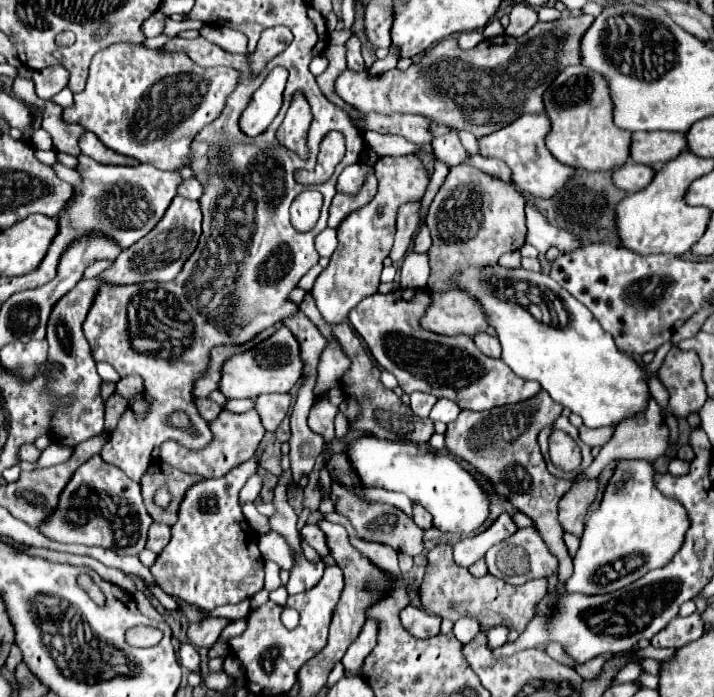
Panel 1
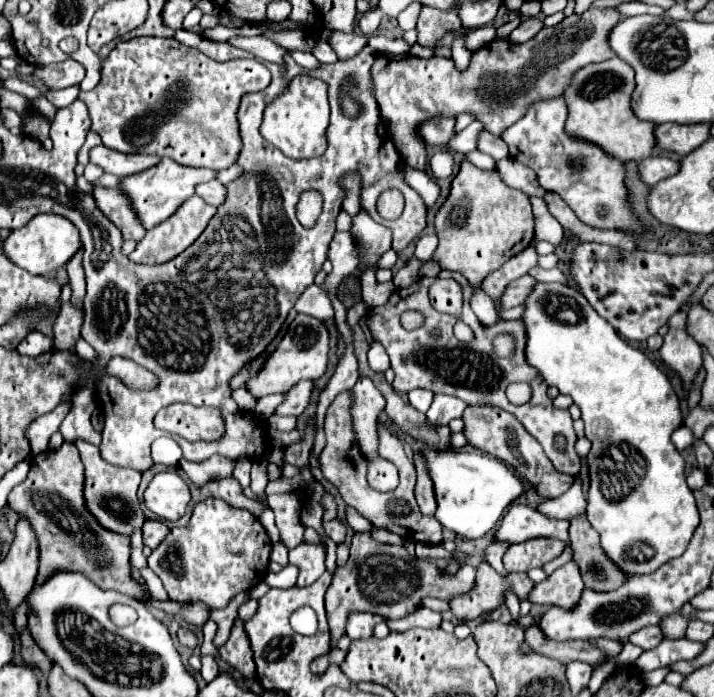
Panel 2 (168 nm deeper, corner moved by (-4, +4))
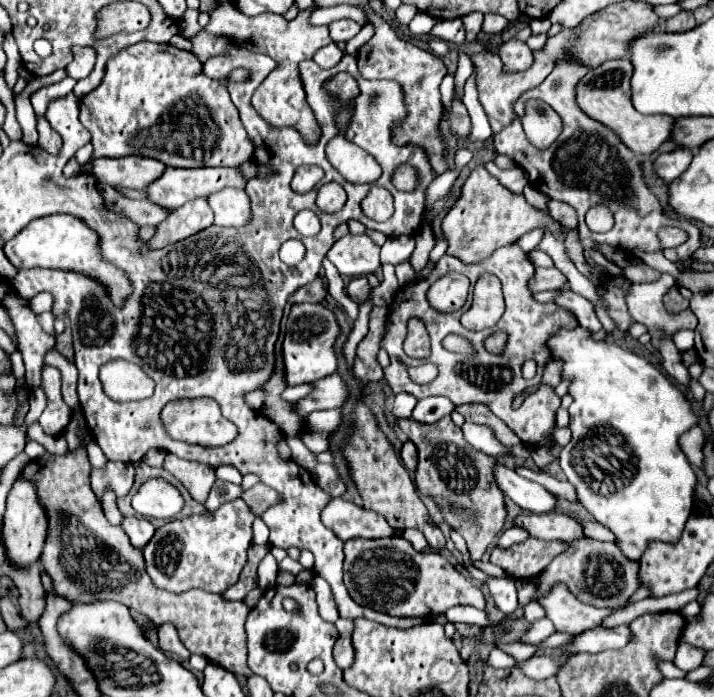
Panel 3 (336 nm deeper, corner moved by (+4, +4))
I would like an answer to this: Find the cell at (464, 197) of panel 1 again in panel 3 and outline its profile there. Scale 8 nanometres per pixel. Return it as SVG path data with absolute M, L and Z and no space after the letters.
M476 166L468 180L462 186L460 198L448 210L442 220L442 236L448 242L446 254L462 260L464 264L476 264L492 256L494 250L518 242L518 238L534 228L548 230L554 238L564 240L566 228L556 220L548 220L550 216L544 210L534 208L526 202L524 196L518 196L504 188L494 176L490 176L482 166Z

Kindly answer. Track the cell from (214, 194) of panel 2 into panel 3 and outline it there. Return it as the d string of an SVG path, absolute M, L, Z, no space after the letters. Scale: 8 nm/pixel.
M224 188L210 194L210 208L214 212L216 226L244 226L250 220L250 204L244 190Z

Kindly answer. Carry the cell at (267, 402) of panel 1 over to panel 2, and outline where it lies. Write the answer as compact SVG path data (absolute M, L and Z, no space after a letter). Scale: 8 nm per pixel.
M298 382L288 394L286 394L286 400L276 408L276 414L280 416L300 416L308 404L310 404L310 396L314 392L316 384L314 382Z

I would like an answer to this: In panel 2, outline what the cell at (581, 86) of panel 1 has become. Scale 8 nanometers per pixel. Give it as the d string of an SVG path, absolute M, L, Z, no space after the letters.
M610 58L600 64L590 64L576 72L572 84L564 92L568 104L568 120L566 132L576 138L590 140L598 144L608 154L628 162L628 160L644 160L652 156L656 148L654 128L656 124L636 118L630 106L630 96L634 90L634 72L632 66L624 60Z

